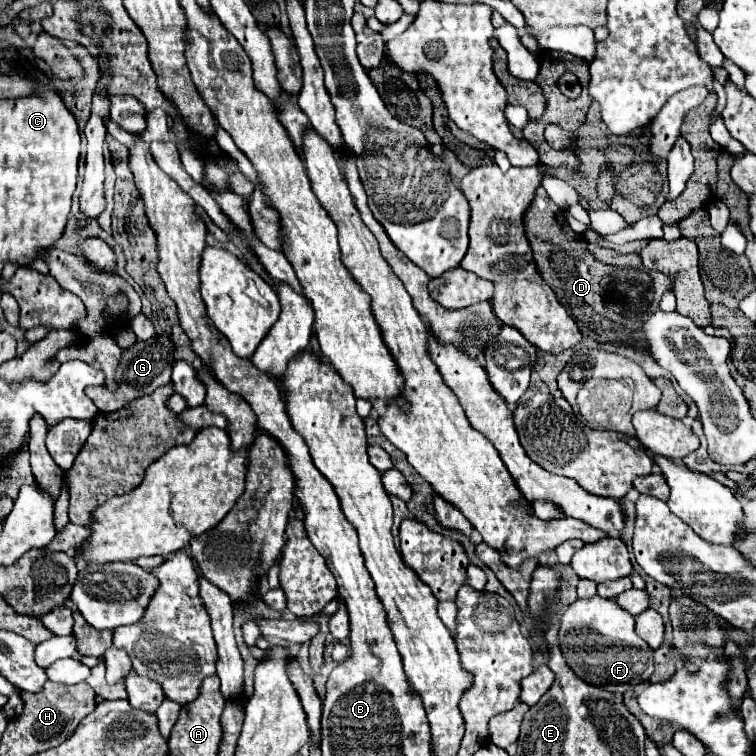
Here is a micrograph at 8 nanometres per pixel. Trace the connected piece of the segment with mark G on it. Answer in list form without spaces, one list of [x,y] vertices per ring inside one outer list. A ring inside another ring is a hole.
[[[151,337],[147,341],[135,341],[129,349],[121,353],[121,361],[115,371],[117,389],[109,391],[107,387],[87,387],[85,395],[99,407],[101,413],[111,413],[115,409],[121,409],[129,401],[153,393],[157,387],[167,385],[173,369],[173,343],[167,337]]]

